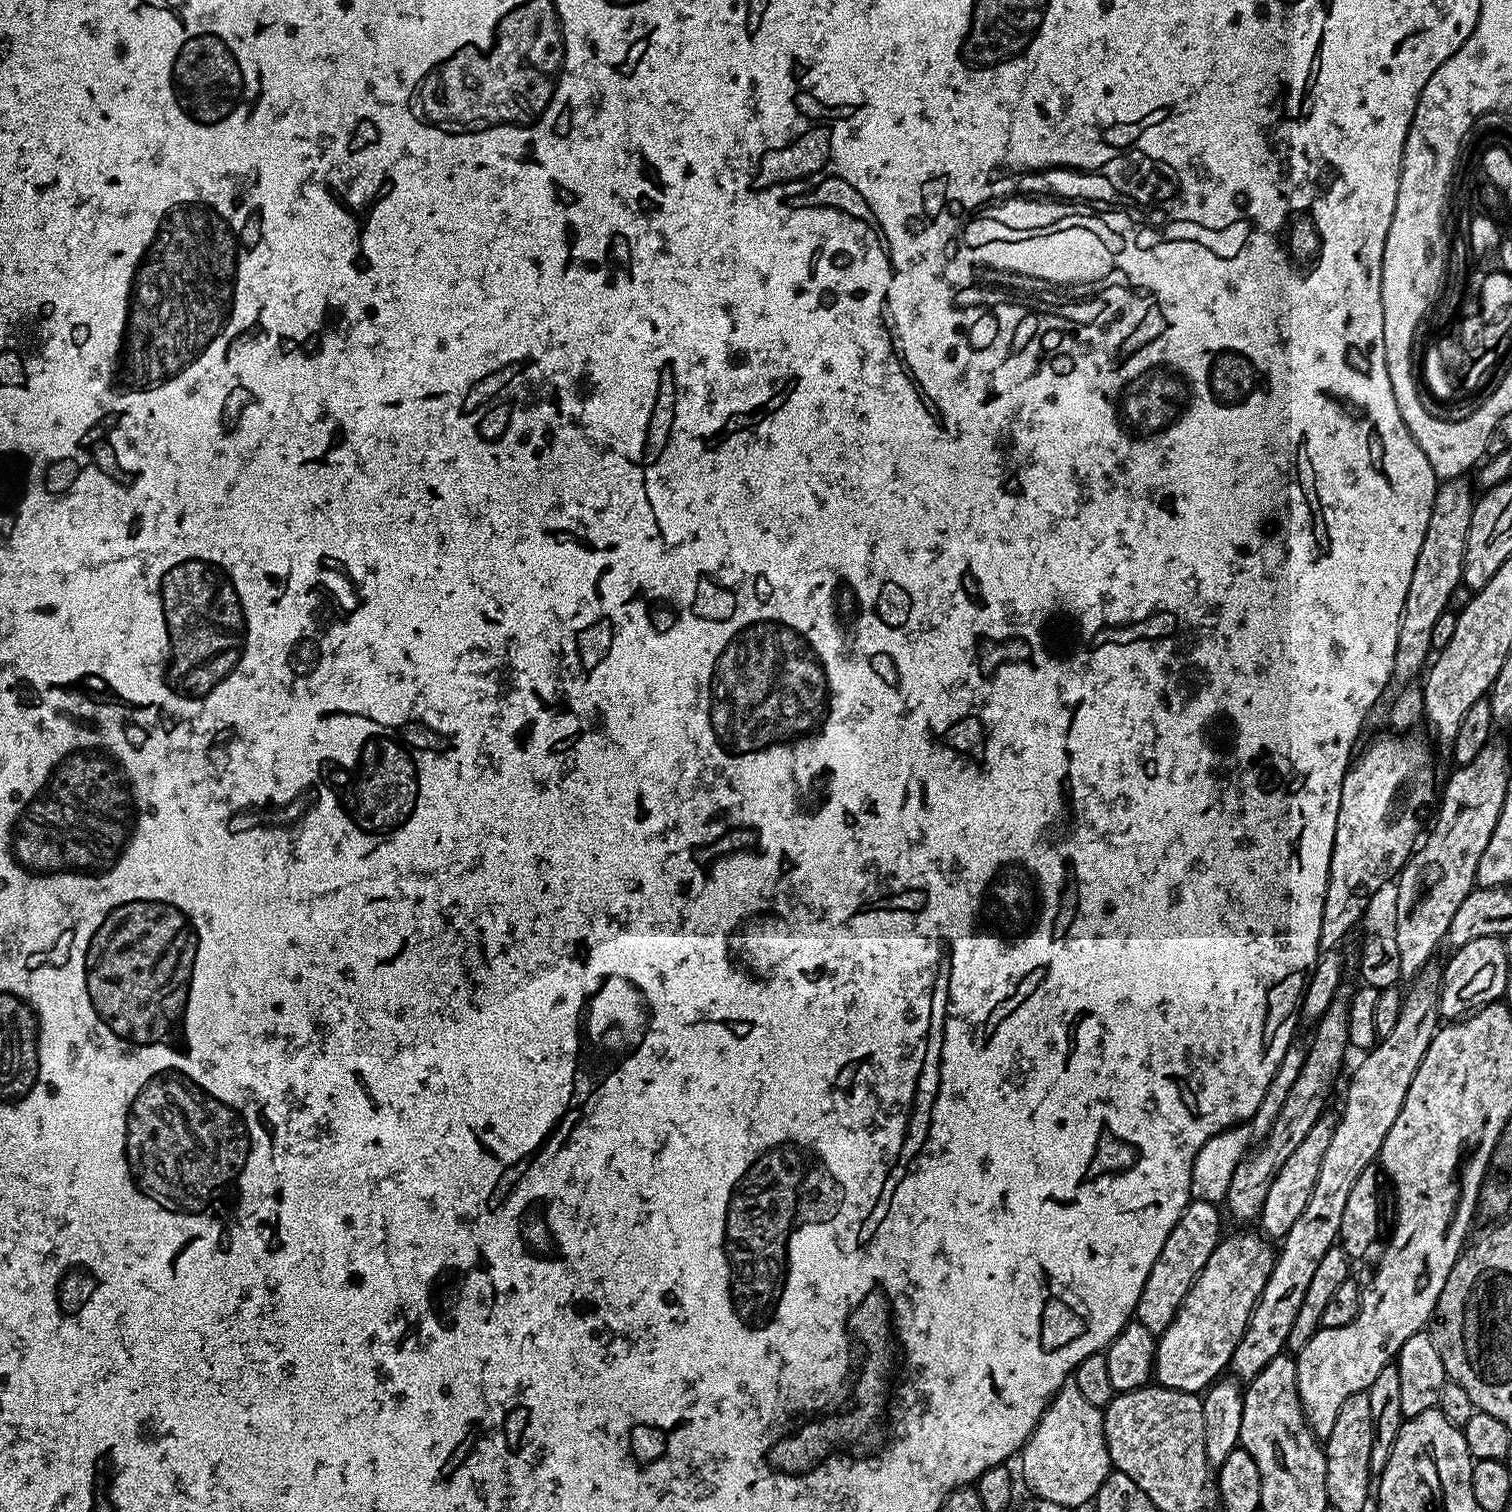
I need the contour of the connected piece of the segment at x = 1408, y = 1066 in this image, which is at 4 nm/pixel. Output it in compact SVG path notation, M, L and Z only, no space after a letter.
M1429 962L1411 981L1412 989L1403 997L1397 1022L1392 1033L1377 1043L1367 1053L1368 1056L1352 1072L1348 1080L1348 1093L1344 1096L1344 1113L1338 1116L1334 1130L1334 1138L1330 1138L1330 1146L1326 1146L1326 1158L1322 1158L1322 1170L1318 1170L1318 1182L1314 1182L1314 1190L1310 1194L1310 1202L1306 1202L1306 1210L1298 1214L1298 1222L1290 1226L1290 1230L1282 1238L1284 1249L1276 1252L1276 1265L1272 1268L1270 1278L1262 1290L1260 1300L1252 1312L1250 1322L1238 1342L1232 1355L1230 1372L1233 1377L1247 1382L1253 1380L1264 1369L1266 1362L1281 1355L1285 1351L1290 1338L1290 1326L1294 1326L1294 1318L1302 1307L1302 1298L1306 1298L1306 1290L1310 1287L1314 1269L1326 1250L1330 1250L1339 1241L1342 1214L1346 1210L1346 1202L1350 1198L1350 1189L1358 1182L1358 1174L1366 1170L1380 1155L1382 1142L1386 1142L1386 1134L1390 1134L1390 1126L1394 1126L1394 1118L1398 1118L1398 1110L1402 1110L1402 1102L1406 1102L1406 1090L1410 1090L1410 1082L1414 1082L1414 1074L1426 1054L1432 1039L1436 1037L1437 1028L1441 1027L1440 1014L1440 982L1442 979L1441 965Z

